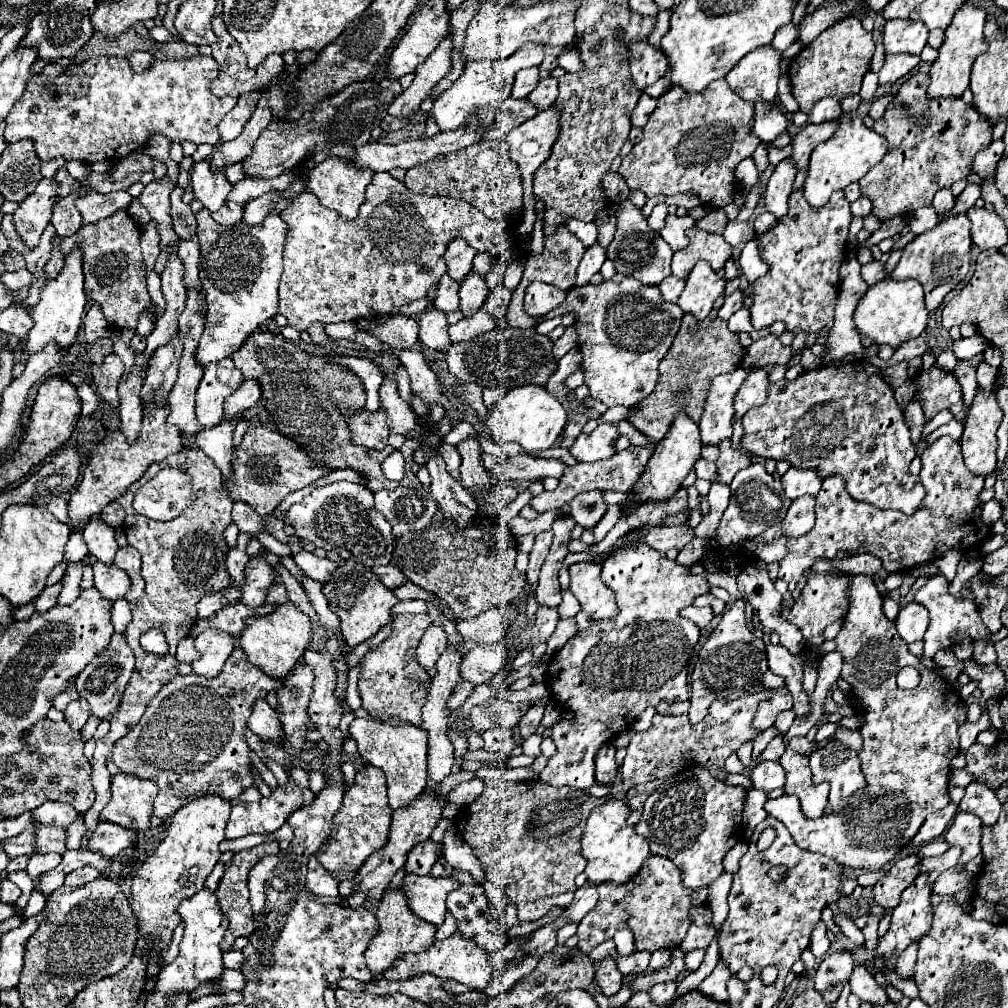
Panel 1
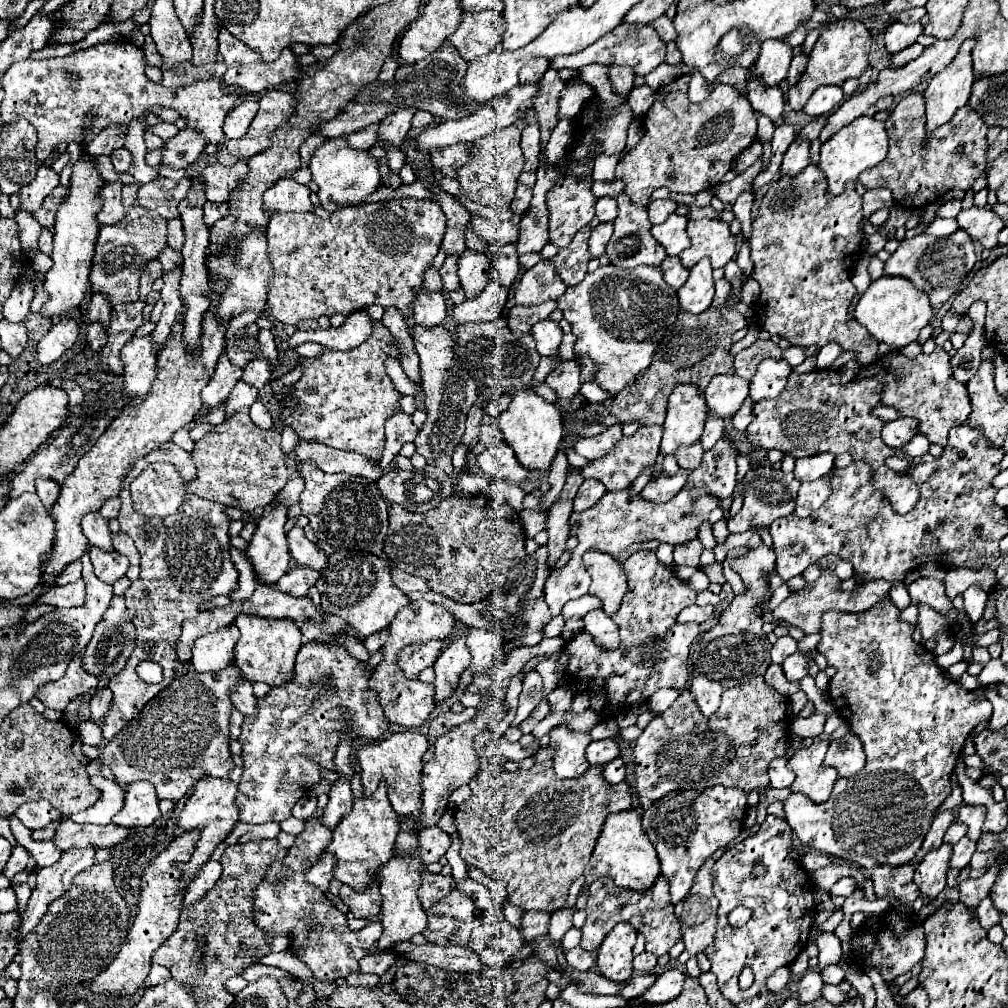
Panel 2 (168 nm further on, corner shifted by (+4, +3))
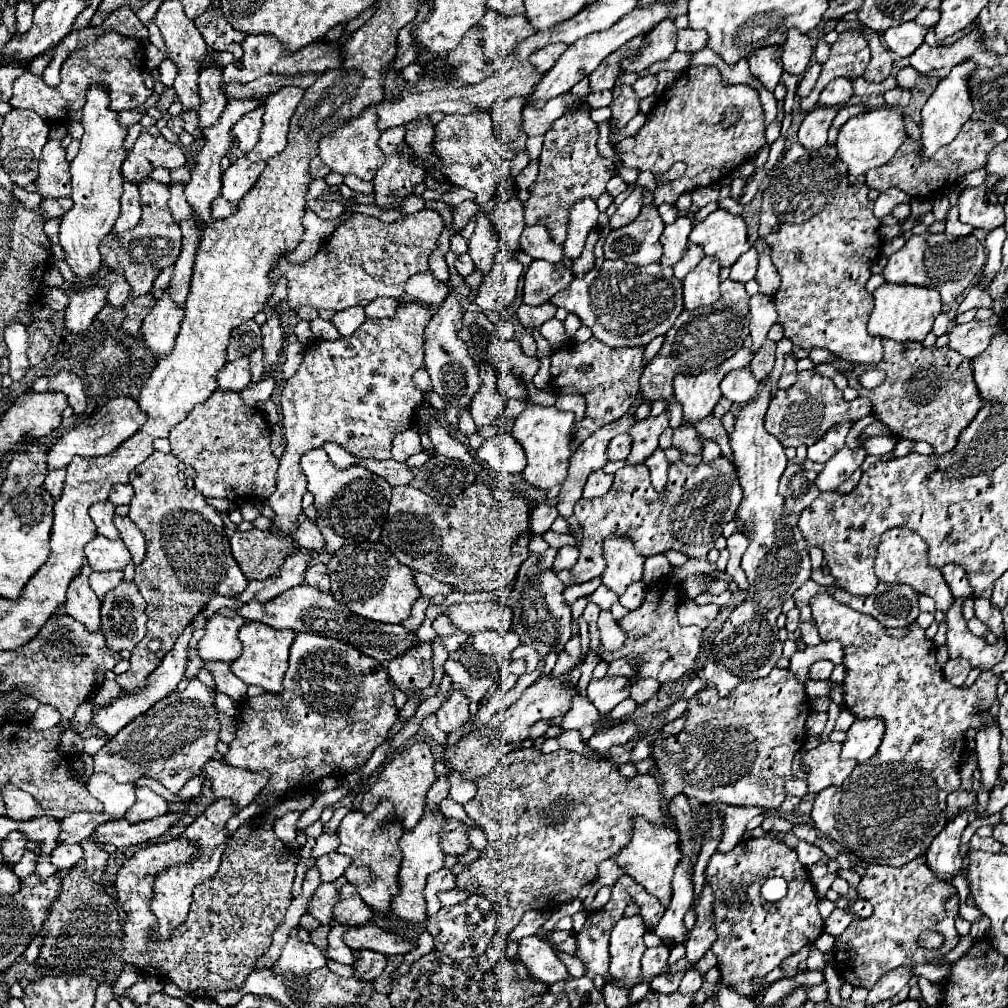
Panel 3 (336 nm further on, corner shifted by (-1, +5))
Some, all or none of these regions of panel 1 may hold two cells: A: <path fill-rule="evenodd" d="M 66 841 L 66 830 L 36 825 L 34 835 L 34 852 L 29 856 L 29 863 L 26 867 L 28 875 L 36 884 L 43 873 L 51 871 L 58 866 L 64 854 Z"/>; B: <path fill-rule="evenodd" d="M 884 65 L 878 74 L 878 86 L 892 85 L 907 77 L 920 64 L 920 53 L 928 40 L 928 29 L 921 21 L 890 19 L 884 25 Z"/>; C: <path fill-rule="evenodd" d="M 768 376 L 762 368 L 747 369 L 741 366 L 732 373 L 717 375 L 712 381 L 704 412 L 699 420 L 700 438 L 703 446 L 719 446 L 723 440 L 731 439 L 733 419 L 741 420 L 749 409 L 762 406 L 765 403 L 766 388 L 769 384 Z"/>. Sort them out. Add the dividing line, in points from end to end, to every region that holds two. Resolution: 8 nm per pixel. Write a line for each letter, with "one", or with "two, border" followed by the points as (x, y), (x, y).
A: two, border (33, 853), (52, 851), (61, 854)
B: two, border (885, 55), (906, 53), (918, 56)
C: two, border (750, 369), (732, 398), (733, 418)

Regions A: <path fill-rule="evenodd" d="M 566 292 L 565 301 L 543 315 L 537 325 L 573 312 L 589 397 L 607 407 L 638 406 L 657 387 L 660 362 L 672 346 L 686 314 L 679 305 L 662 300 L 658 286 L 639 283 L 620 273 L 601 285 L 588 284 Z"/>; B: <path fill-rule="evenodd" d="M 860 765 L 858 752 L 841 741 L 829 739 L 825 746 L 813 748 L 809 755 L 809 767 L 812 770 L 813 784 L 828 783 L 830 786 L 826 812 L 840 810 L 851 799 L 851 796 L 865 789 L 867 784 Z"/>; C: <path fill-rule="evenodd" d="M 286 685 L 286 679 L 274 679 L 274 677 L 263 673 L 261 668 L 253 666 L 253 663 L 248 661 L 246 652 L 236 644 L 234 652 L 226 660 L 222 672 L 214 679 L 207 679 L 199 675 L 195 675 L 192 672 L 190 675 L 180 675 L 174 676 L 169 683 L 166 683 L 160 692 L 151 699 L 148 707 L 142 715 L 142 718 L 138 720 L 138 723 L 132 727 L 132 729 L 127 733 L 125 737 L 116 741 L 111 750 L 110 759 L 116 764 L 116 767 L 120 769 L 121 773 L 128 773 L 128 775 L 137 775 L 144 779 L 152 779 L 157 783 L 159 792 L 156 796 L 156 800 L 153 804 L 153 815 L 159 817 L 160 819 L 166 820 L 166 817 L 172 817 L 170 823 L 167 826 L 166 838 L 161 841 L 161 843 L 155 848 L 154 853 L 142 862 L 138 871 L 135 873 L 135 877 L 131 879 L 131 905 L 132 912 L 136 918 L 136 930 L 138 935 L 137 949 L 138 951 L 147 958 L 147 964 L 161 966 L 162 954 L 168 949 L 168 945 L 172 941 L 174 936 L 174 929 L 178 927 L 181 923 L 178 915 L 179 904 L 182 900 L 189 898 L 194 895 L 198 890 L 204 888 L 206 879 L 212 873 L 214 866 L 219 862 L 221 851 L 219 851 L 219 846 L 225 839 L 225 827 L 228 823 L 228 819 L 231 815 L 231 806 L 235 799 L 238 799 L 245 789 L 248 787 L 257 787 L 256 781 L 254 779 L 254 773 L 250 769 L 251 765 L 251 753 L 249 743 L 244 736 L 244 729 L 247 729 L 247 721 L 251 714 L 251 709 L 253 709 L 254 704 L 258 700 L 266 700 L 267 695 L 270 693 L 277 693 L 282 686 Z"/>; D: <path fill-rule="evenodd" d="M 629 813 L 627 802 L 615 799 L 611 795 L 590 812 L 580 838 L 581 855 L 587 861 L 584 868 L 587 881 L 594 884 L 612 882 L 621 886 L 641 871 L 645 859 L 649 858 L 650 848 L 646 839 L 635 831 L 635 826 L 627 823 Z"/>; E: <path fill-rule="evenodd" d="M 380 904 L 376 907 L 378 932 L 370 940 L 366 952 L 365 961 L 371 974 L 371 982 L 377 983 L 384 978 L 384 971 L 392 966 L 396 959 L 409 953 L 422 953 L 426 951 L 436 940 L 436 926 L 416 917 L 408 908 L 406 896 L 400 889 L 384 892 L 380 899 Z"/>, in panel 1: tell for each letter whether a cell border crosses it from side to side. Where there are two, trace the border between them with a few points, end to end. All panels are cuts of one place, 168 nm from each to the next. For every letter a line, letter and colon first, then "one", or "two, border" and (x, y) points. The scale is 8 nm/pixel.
A: one
B: one
C: two, border (231, 803), (217, 794), (199, 795), (187, 801), (171, 816)
D: one
E: one

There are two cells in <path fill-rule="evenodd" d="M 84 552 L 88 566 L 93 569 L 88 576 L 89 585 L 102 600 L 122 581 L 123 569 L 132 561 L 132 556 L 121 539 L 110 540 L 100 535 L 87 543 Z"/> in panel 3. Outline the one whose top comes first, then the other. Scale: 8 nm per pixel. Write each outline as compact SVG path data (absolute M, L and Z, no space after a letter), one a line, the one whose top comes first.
M100 535L87 543L84 552L88 566L91 566L94 572L123 571L132 561L132 556L121 539L110 540Z
M112 571L112 572L92 572L88 576L89 585L95 595L99 597L100 600L105 597L107 592L116 588L119 582L122 581L123 571Z

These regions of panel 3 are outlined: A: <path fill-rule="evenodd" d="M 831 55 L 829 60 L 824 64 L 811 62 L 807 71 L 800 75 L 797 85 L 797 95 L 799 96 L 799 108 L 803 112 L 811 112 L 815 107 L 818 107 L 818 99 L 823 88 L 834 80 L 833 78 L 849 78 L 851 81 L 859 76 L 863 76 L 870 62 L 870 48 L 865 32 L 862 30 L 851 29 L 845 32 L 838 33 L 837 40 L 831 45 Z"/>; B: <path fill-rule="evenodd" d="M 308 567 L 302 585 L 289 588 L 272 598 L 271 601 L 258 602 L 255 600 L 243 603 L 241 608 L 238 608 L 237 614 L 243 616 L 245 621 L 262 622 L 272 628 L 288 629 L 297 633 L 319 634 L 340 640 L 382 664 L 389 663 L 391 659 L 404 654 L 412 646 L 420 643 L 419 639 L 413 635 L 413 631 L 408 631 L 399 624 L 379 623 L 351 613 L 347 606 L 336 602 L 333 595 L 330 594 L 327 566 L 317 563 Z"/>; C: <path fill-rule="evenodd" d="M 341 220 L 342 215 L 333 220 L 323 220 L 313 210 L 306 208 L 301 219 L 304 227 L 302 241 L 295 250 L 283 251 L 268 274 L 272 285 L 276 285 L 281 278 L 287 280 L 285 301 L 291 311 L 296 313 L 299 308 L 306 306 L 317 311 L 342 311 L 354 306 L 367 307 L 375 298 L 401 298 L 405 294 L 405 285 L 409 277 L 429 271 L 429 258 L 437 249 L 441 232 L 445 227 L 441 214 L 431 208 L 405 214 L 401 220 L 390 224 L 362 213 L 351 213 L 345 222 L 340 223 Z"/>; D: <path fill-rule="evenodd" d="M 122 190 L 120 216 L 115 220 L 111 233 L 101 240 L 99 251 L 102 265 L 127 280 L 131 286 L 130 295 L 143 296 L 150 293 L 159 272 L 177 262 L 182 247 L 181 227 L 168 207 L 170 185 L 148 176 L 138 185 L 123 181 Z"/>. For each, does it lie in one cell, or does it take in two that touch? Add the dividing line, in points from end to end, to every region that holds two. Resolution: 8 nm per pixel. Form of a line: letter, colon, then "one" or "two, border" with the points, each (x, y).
A: two, border (821, 64), (820, 71), (810, 92), (799, 97)
B: two, border (302, 585), (311, 585), (319, 590), (329, 592)
C: two, border (340, 223), (309, 259), (301, 263), (294, 263), (287, 258), (290, 251)
D: two, border (137, 185), (138, 201), (141, 208), (138, 222), (121, 233), (112, 231)

